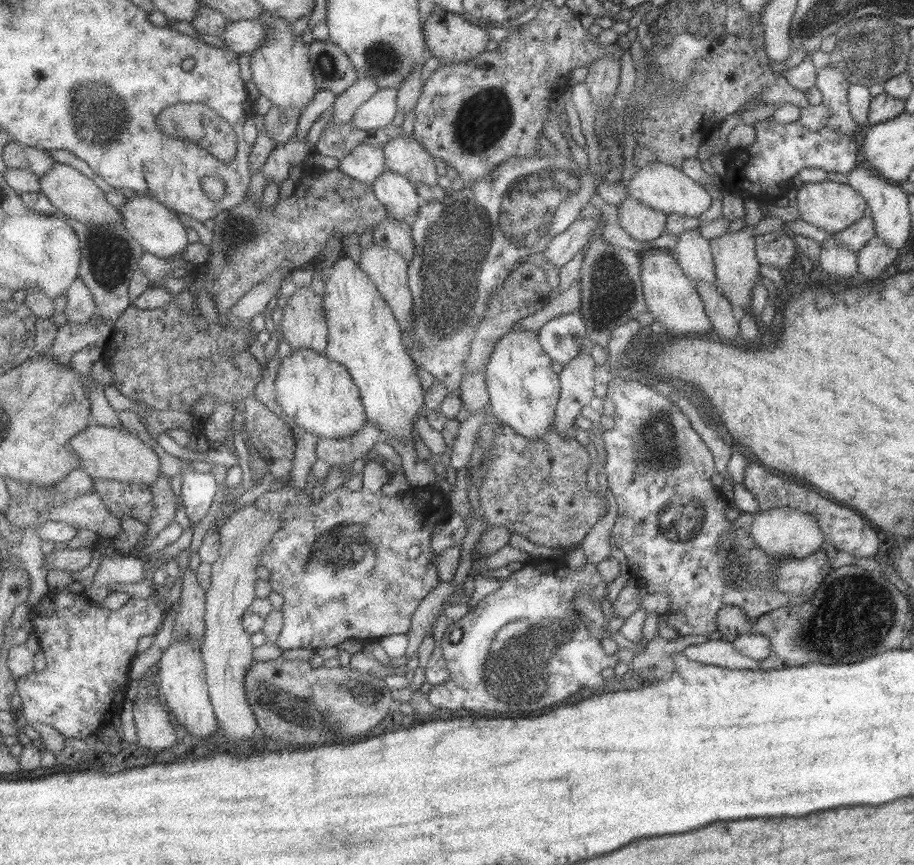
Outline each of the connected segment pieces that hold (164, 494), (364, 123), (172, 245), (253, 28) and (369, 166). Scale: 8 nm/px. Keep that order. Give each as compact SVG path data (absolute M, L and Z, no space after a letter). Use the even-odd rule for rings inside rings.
M161 474L159 481L151 487L154 494L155 515L153 515L152 522L146 531L149 542L153 538L157 538L159 532L165 526L169 526L175 520L175 514L177 514L176 497L173 494L170 478Z
M380 88L369 102L357 110L352 123L361 130L375 130L393 124L399 112L397 98L396 88Z
M135 195L128 198L127 204L118 208L124 216L124 225L143 246L144 250L161 258L177 258L189 246L187 227L182 223L179 213L149 195Z
M259 20L231 21L221 39L239 54L252 53L262 47L267 32L267 25Z
M364 144L354 148L351 154L340 158L337 168L372 186L389 166L383 147Z

